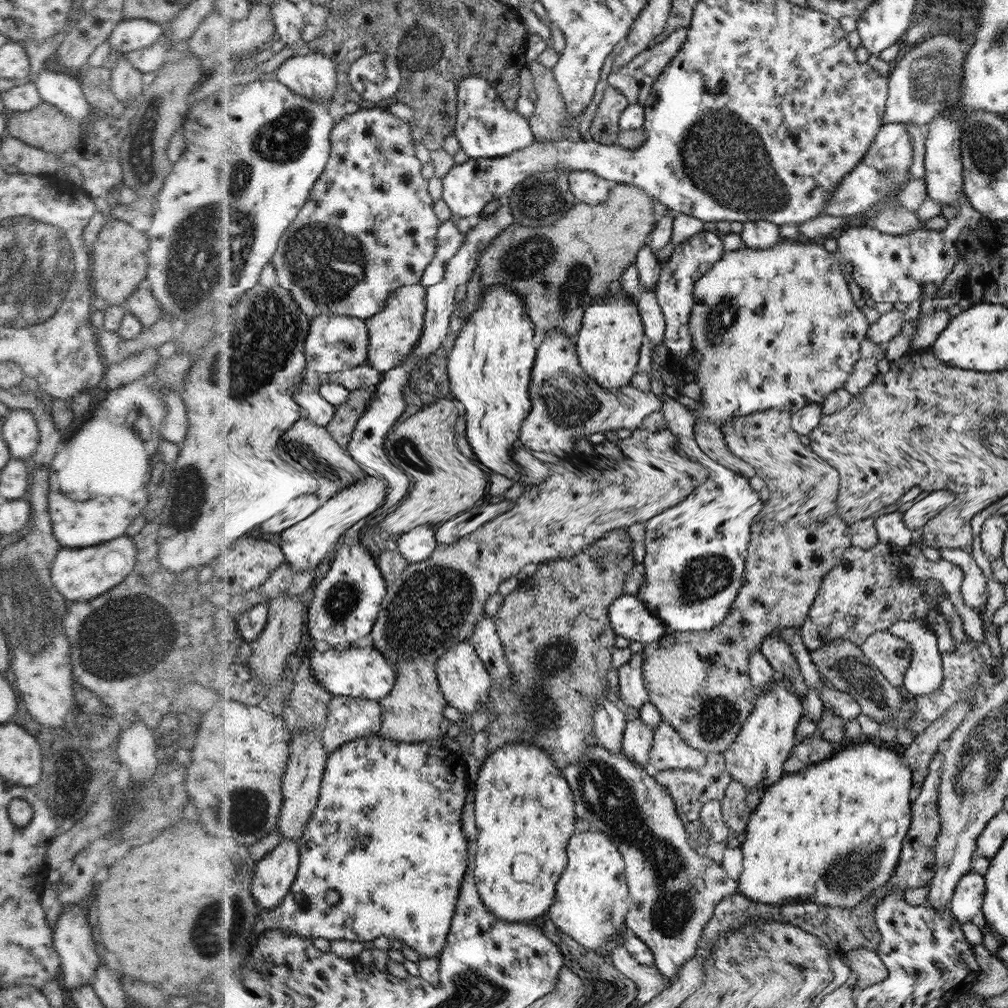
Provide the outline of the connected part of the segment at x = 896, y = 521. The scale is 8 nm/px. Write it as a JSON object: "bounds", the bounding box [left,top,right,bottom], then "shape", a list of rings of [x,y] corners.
{"bounds":[875,511,912,548],"shape":[[[893,511],[879,516],[875,520],[875,527],[879,542],[888,543],[897,548],[905,548],[911,545],[912,531],[903,522],[903,513]]]}

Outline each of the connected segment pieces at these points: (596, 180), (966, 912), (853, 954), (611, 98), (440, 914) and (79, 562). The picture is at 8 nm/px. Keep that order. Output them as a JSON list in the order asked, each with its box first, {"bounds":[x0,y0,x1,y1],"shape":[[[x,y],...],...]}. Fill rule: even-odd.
[{"bounds":[570,170,612,205],"shape":[[[587,170],[571,171],[570,192],[582,203],[597,205],[604,202],[612,189],[612,182]]]},{"bounds":[952,870,985,921],"shape":[[[974,870],[966,873],[952,897],[952,914],[960,921],[971,921],[982,910],[985,895],[985,878]]]},{"bounds":[843,947,888,991],"shape":[[[858,947],[843,954],[846,956],[847,966],[857,975],[855,991],[882,982],[888,976],[888,969],[880,960],[877,951]]]},{"bounds":[589,85,629,145],"shape":[[[608,85],[589,127],[590,138],[600,144],[616,145],[620,132],[619,120],[629,104],[627,95]]]},{"bounds":[256,733,470,961],"shape":[[[380,733],[358,738],[356,741],[348,742],[329,756],[321,794],[312,822],[309,822],[308,830],[301,840],[302,860],[298,879],[280,907],[262,909],[256,937],[259,937],[259,932],[266,932],[266,930],[290,930],[304,938],[326,938],[329,941],[370,942],[370,940],[387,936],[389,939],[404,942],[417,951],[421,957],[430,956],[440,961],[444,948],[448,946],[448,936],[452,932],[456,908],[463,893],[464,880],[468,876],[468,848],[470,848],[468,844],[470,842],[468,842],[468,833],[464,826],[468,805],[468,768],[463,755],[450,752],[444,747],[441,749],[432,747],[429,742],[410,743],[388,740]],[[330,890],[340,894],[338,904],[328,904]]]},{"bounds":[52,536,136,600],"shape":[[[120,536],[112,542],[100,546],[84,548],[60,548],[58,556],[52,562],[52,582],[58,592],[68,600],[90,600],[124,582],[136,564],[136,545],[129,536]],[[86,574],[86,576],[84,576]]]}]

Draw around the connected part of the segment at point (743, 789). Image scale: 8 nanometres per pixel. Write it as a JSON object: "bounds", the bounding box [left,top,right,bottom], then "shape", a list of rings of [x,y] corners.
{"bounds":[721,780,765,837],"shape":[[[732,780],[721,801],[721,812],[724,823],[730,827],[732,837],[742,837],[756,808],[761,804],[765,789],[751,790],[744,784]]]}

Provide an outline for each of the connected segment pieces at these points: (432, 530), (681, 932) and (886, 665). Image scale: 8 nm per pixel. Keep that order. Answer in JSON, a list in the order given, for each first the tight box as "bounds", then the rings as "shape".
[{"bounds":[398,525,440,563],"shape":[[[422,525],[401,536],[398,545],[411,563],[428,560],[440,548],[437,531],[440,525]]]},{"bounds":[564,739,739,982],"shape":[[[596,739],[591,740],[590,750],[583,754],[579,761],[568,764],[564,774],[572,782],[572,791],[576,792],[576,815],[588,821],[592,828],[607,834],[616,843],[627,862],[627,882],[631,890],[631,912],[628,913],[628,930],[646,943],[655,953],[655,968],[662,976],[672,982],[679,970],[699,950],[700,940],[708,921],[715,914],[720,901],[739,894],[739,885],[728,876],[720,864],[712,859],[700,858],[688,844],[683,820],[674,808],[672,795],[668,793],[640,765],[636,765],[626,754],[613,754],[607,747],[599,745]]]},{"bounds":[863,630,912,688],"shape":[[[887,630],[872,633],[863,642],[864,656],[882,672],[882,676],[896,688],[903,686],[906,668],[912,660],[912,645]]]}]

